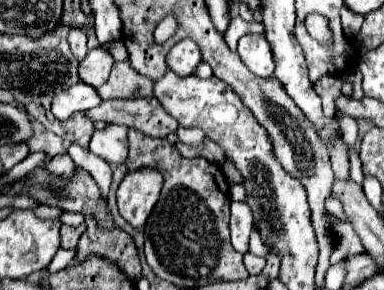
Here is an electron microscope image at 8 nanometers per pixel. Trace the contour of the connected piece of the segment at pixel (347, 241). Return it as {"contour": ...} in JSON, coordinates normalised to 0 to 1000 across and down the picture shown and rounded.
{"contour":[[[880,762],[875,783],[885,783],[885,790],[880,790],[880,845],[875,845],[870,872],[865,872],[865,907],[885,907],[901,886],[948,872],[948,845],[943,845],[938,817],[927,810],[927,797],[917,790],[911,769]]]}

